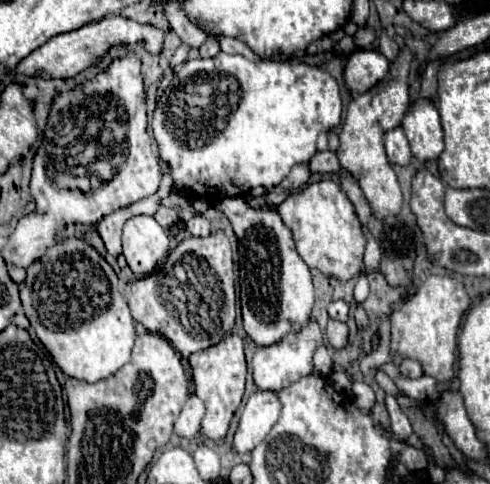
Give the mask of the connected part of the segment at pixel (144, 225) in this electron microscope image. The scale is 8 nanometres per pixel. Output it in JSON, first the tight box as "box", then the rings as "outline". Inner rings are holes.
{"box":[123,215,169,277],"outline":[[[135,215],[123,227],[123,255],[137,277],[159,269],[169,253],[165,229],[149,215]]]}

